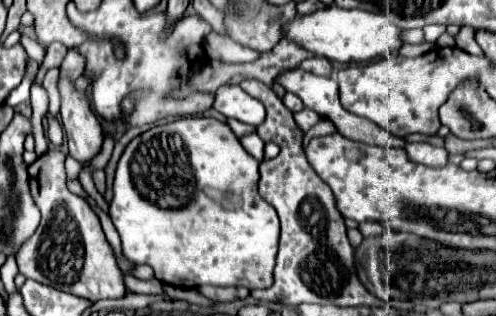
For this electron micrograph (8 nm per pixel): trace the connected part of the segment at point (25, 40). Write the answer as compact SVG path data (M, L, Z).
M21 34L20 43L24 47L28 56L33 58L39 65L41 65L45 57L45 51L37 43L37 41L30 39L25 34Z

